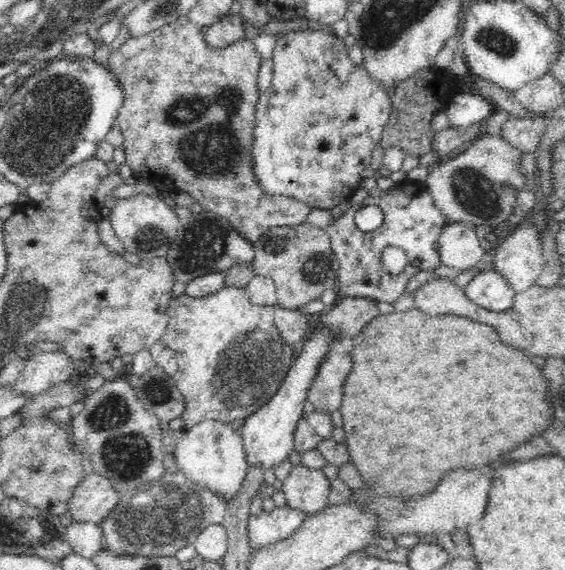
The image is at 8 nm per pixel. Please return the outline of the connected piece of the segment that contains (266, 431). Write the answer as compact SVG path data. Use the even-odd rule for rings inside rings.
M323 325L321 330L317 330L304 341L302 349L295 352L294 361L277 393L263 407L246 417L245 423L239 430L249 468L256 466L261 466L263 470L274 468L287 460L288 455L294 450L294 431L303 415L306 391L316 376L319 364L336 342L337 334L336 331L330 331Z

